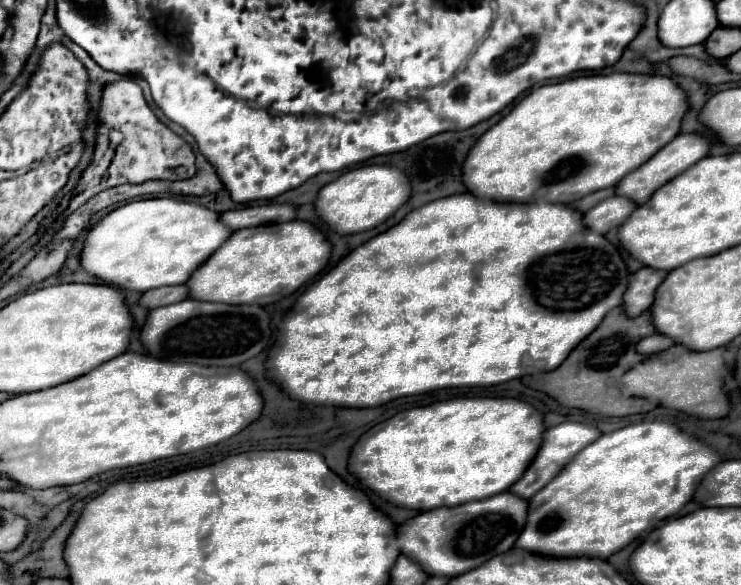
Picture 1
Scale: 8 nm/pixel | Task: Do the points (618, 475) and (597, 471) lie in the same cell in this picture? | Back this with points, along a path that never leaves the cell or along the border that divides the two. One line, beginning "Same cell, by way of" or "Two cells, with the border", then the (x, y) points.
Same cell, by way of (608, 469)

